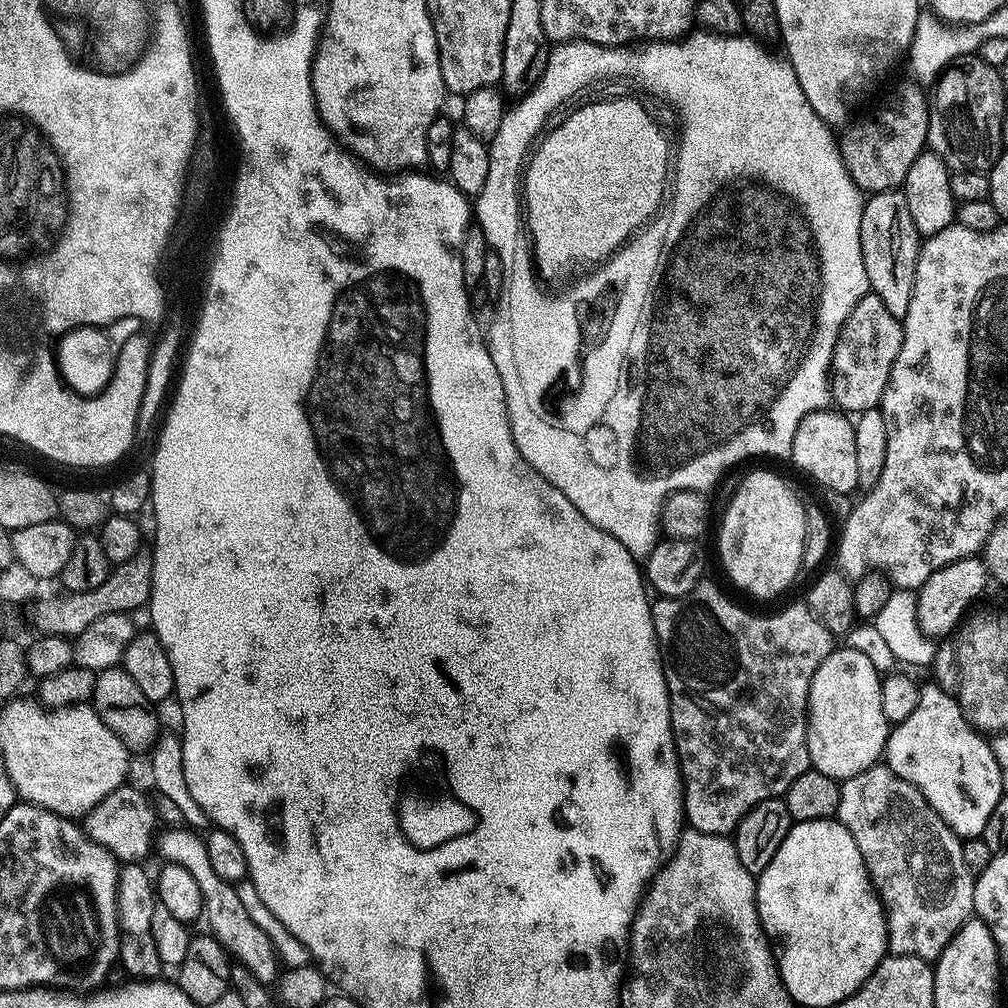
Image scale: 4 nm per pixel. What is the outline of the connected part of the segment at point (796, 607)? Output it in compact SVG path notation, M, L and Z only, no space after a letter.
M707 582L697 584L694 590L681 596L660 596L653 599L651 605L656 640L660 644L660 658L664 662L664 677L668 683L672 735L676 737L676 754L680 758L680 774L684 785L684 819L687 827L702 834L728 836L735 833L736 825L744 815L754 810L754 806L758 806L758 802L783 797L799 776L809 772L808 691L818 666L834 650L834 637L807 603L792 604L773 616L755 616L754 613L739 608L718 585Z

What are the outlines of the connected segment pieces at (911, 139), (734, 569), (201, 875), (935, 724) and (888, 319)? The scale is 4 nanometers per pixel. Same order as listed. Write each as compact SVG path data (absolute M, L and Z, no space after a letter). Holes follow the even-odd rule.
M920 88L892 92L873 110L872 116L854 121L844 133L839 133L840 157L861 193L891 192L903 185L914 158L925 151L928 143L929 103L929 97Z
M752 472L747 477L741 479L741 482L731 493L732 501L728 504L728 509L724 512L724 521L720 524L720 564L724 567L724 572L741 588L744 592L749 592L752 596L776 596L779 592L784 592L792 584L792 579L799 572L802 572L804 563L804 543L806 542L806 530L808 529L808 519L804 513L806 507L805 501L800 501L800 496L779 476L776 472Z
M180 826L175 830L164 830L168 832L159 833L160 852L169 864L180 864L185 870L190 870L194 882L198 882L198 890L202 890L204 899L204 910L206 921L210 927L210 934L224 947L225 952L239 967L250 970L254 978L258 978L263 984L269 985L278 976L278 957L276 948L258 926L250 919L250 914L246 914L241 900L238 898L235 887L228 884L210 867L210 858L206 854L206 846L203 839L195 831L187 827ZM188 831L188 832L187 832Z
M924 686L914 714L888 733L886 767L913 784L950 831L961 838L980 838L994 806L1005 795L993 745L984 740L987 739L964 717L959 699L953 693Z
M869 294L858 301L841 325L832 350L830 396L837 409L848 414L859 414L880 407L880 399L894 358L898 358L903 337L901 321L886 310L882 298Z

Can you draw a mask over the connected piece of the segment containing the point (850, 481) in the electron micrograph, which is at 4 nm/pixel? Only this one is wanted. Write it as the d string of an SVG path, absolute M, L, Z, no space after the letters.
M819 410L806 414L796 428L790 460L832 492L857 491L858 462L854 458L853 421L840 410Z

